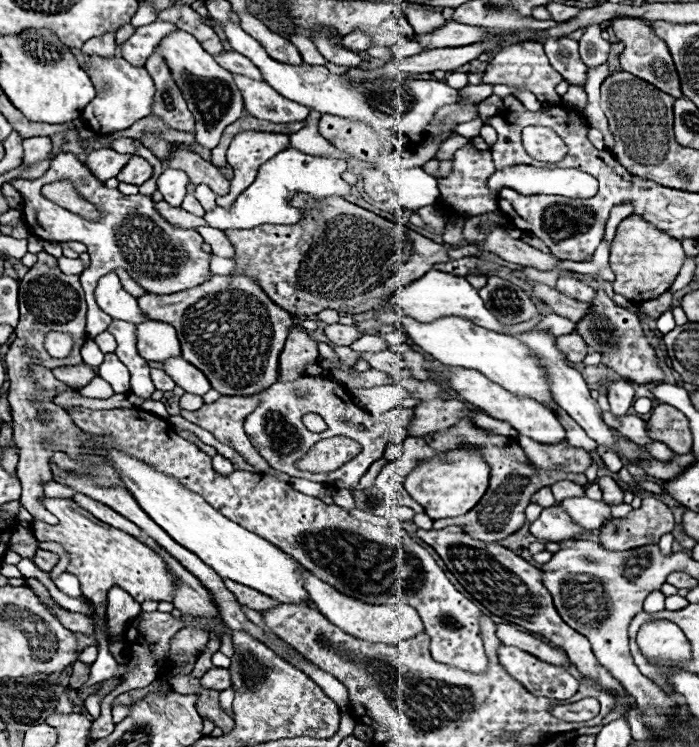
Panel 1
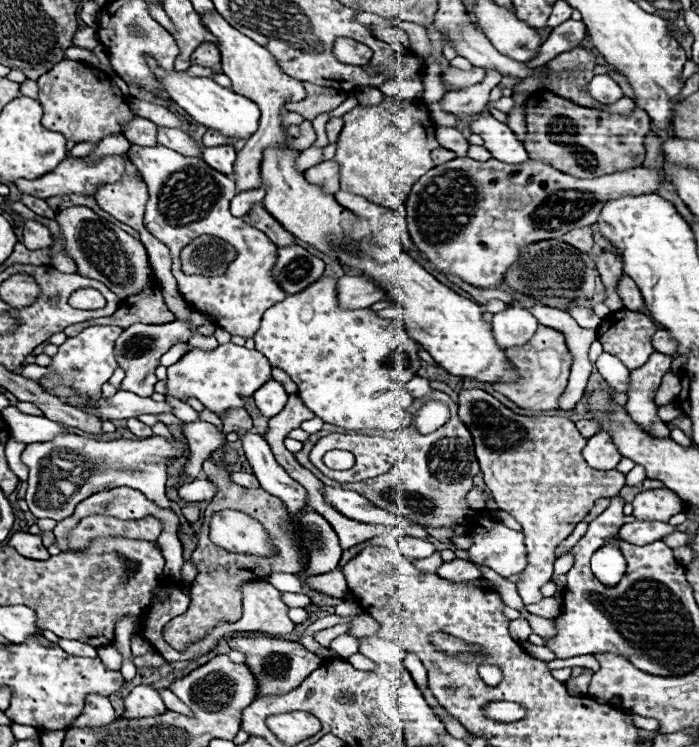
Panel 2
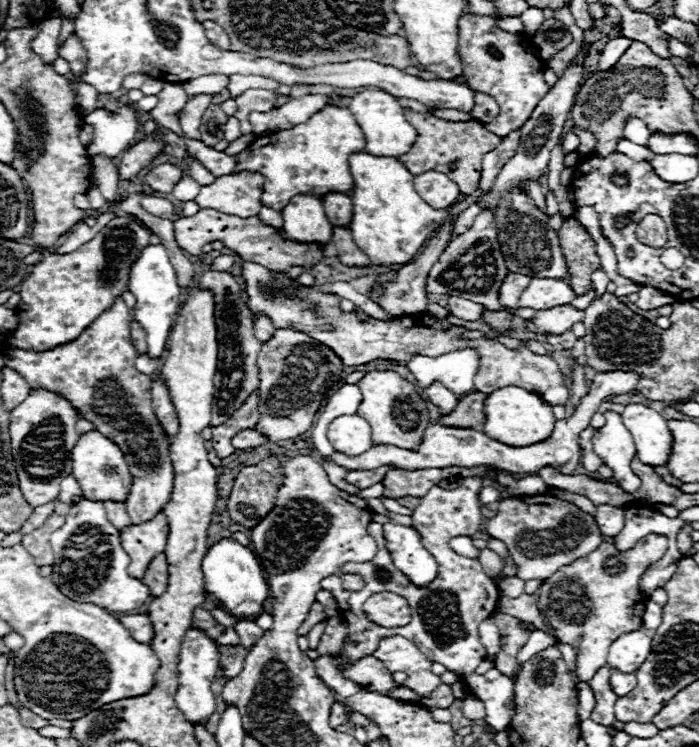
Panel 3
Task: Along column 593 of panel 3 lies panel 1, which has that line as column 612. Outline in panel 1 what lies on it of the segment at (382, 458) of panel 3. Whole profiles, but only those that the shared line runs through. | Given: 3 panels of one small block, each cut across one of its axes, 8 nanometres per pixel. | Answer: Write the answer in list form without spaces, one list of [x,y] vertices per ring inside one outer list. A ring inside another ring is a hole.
[[[606,378],[606,384],[608,384],[610,412],[614,416],[626,416],[628,414],[628,408],[634,402],[634,386],[632,386],[632,382]]]

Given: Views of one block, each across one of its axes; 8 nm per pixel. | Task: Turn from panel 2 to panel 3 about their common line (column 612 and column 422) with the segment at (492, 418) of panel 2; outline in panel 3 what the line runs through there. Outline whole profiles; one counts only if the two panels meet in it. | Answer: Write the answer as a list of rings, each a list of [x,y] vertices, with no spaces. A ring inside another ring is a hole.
[[[428,468],[418,472],[402,472],[390,470],[384,480],[386,484],[386,498],[400,498],[400,496],[418,496],[422,498],[434,484],[440,482],[440,468]]]

